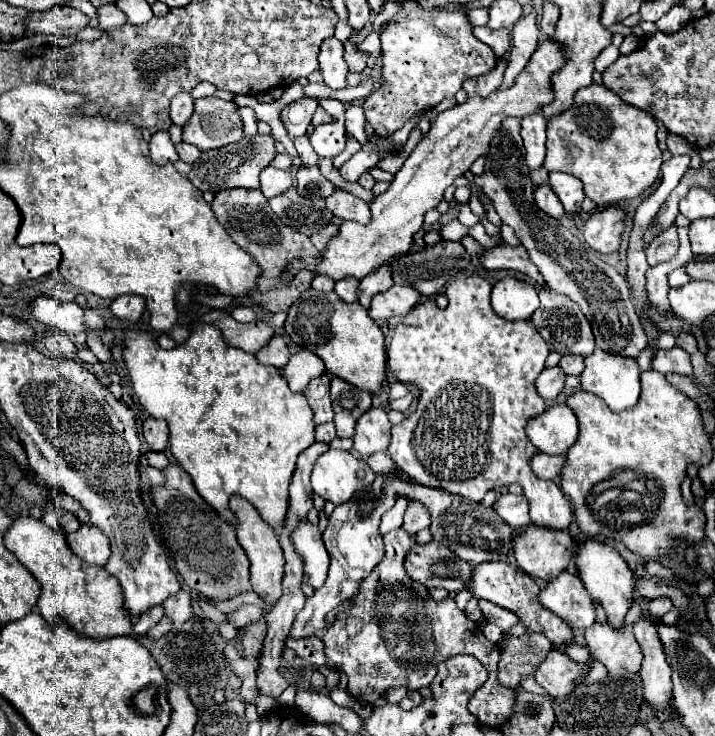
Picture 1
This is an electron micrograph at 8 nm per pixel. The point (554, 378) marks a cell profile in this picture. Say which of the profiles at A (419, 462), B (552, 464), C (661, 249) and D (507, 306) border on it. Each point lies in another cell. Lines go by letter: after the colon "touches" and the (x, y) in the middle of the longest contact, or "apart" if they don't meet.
A: touches (535, 387)
B: apart
C: apart
D: apart

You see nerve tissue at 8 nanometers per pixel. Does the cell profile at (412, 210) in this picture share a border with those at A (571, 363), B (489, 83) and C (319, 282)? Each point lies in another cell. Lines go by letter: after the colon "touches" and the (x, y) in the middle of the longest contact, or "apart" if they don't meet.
A: apart
B: touches (481, 95)
C: touches (325, 275)

